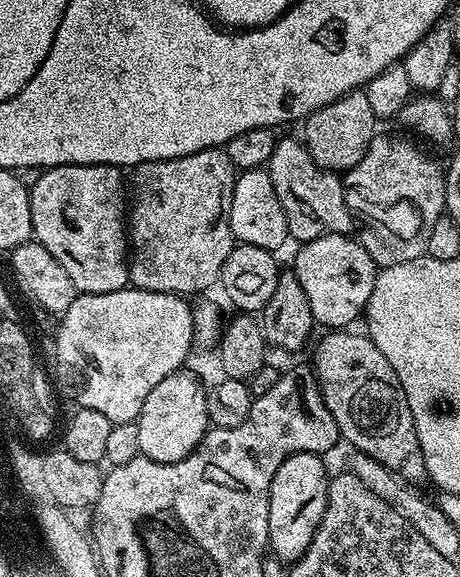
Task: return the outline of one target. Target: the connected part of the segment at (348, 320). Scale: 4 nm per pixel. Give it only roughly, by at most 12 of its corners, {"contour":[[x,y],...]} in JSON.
{"contour":[[352,235],[291,264],[325,330],[362,319],[379,265]]}

